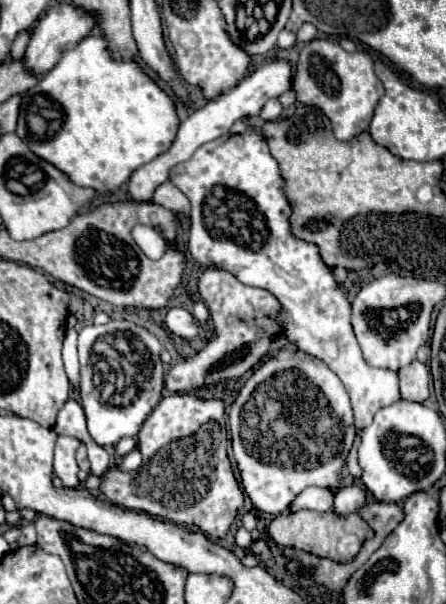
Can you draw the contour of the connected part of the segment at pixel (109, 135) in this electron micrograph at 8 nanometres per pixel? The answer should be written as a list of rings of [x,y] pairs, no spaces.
[[[87,36],[73,50],[63,52],[59,64],[49,70],[35,88],[23,94],[17,124],[17,136],[25,140],[31,152],[63,170],[73,184],[93,188],[97,194],[115,192],[129,180],[133,170],[165,152],[173,144],[177,130],[179,116],[173,96],[147,76],[135,60],[125,62],[113,58],[103,36]]]

